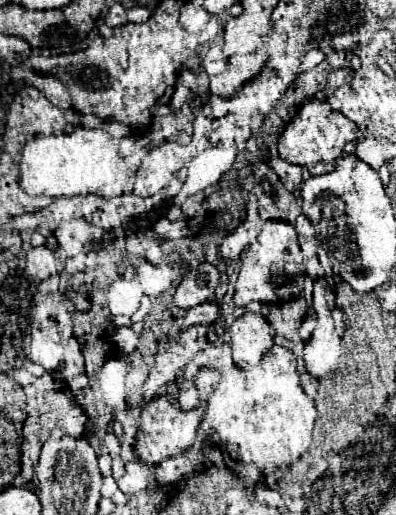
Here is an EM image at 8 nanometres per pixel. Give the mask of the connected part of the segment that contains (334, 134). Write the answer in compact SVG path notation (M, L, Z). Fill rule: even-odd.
M307 98L297 118L285 128L285 132L279 138L279 158L307 170L311 170L315 164L335 164L343 156L343 146L347 142L355 142L357 134L357 126L351 120L347 120L341 112L333 112L327 100Z

